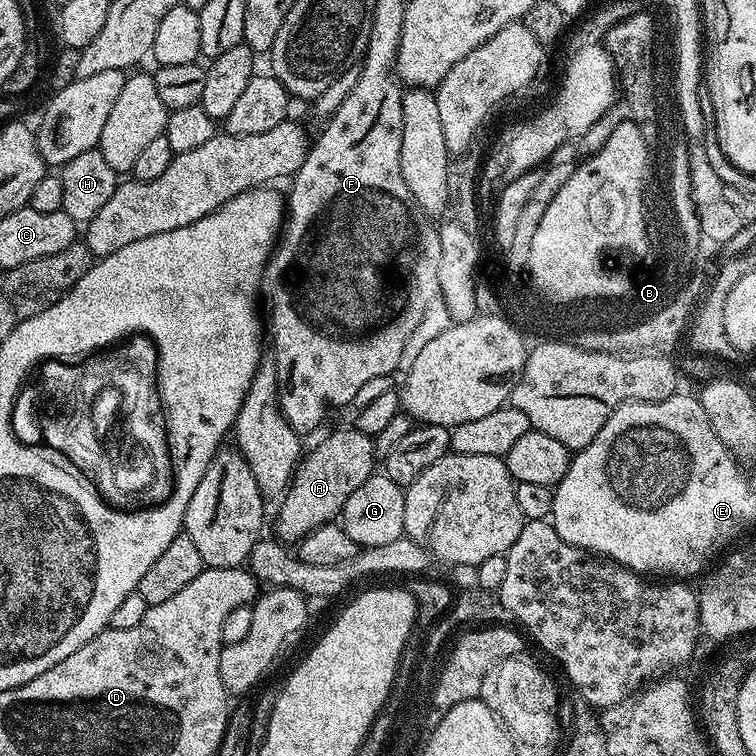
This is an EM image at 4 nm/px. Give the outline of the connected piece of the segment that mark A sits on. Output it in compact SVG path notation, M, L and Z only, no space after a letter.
M354 426L330 433L309 456L307 453L301 459L288 491L283 493L279 501L280 513L276 516L275 539L292 546L318 526L333 523L346 506L346 498L350 498L350 494L354 494L362 482L372 477L375 464L377 467L378 457L373 437Z

